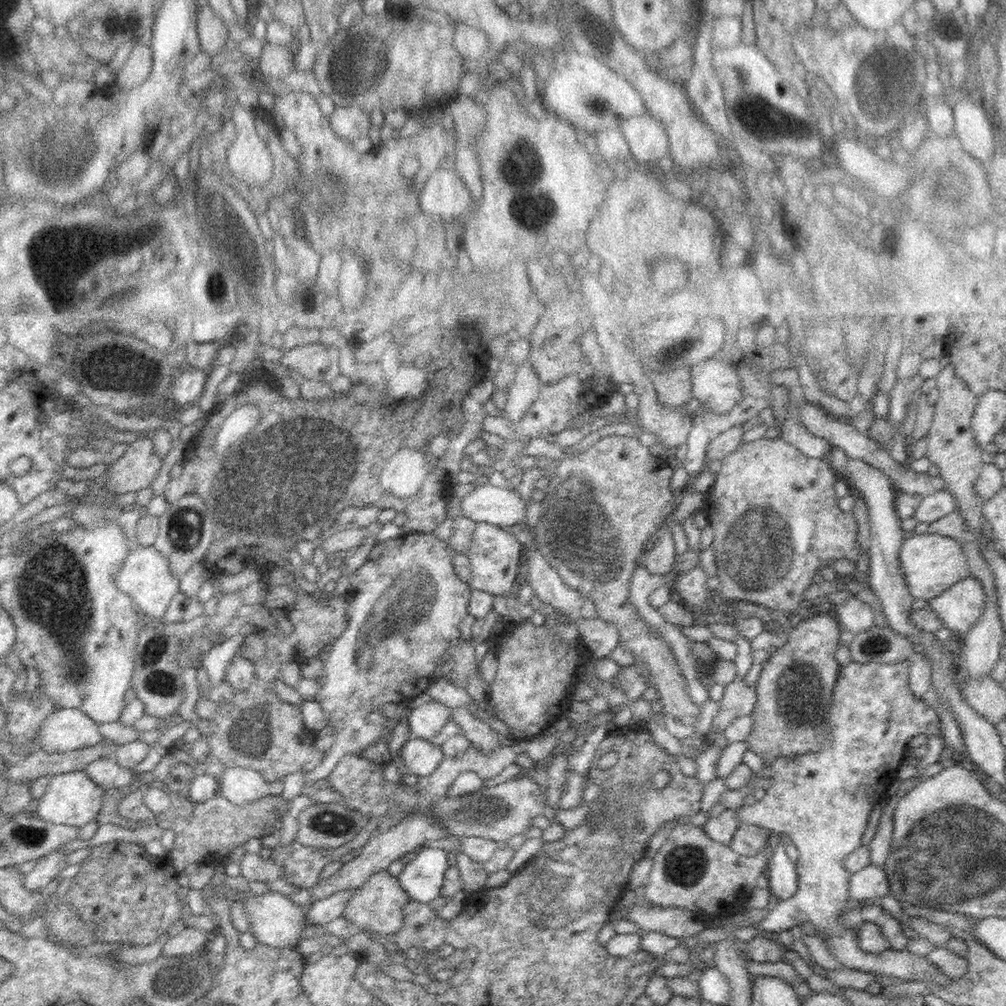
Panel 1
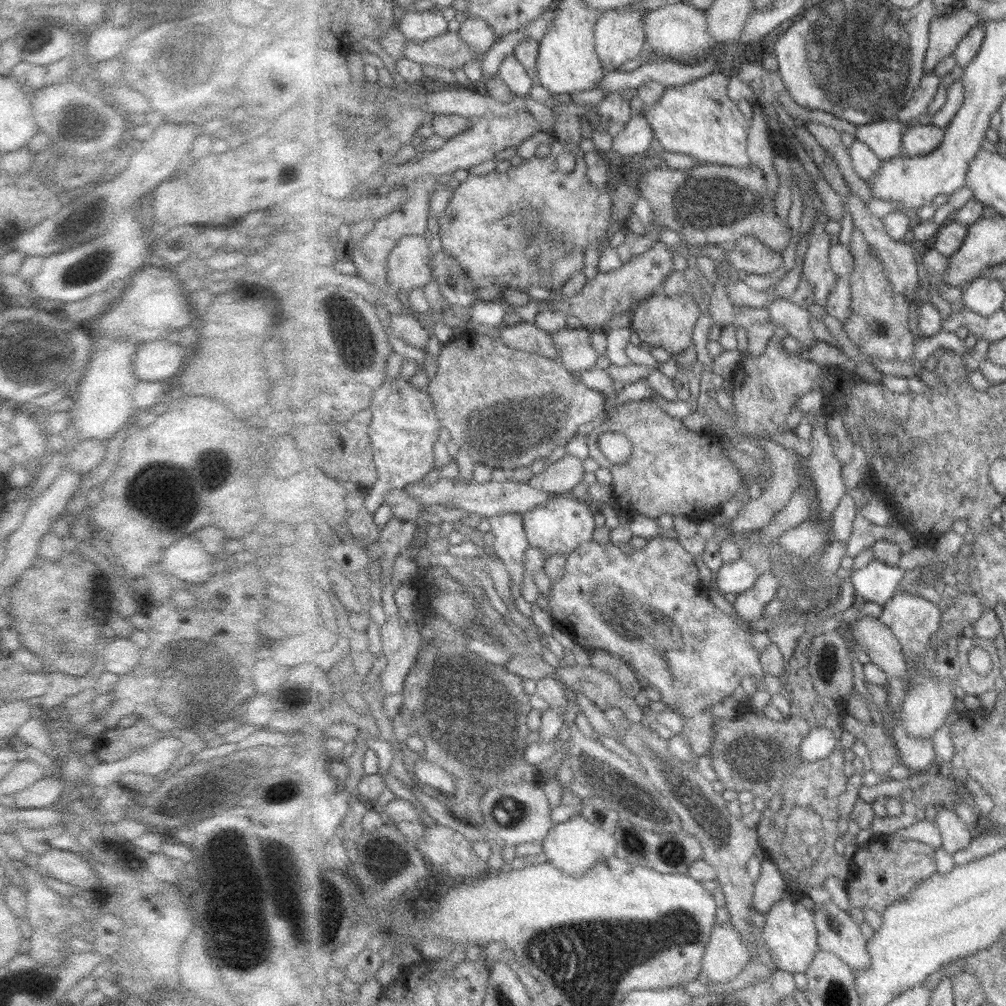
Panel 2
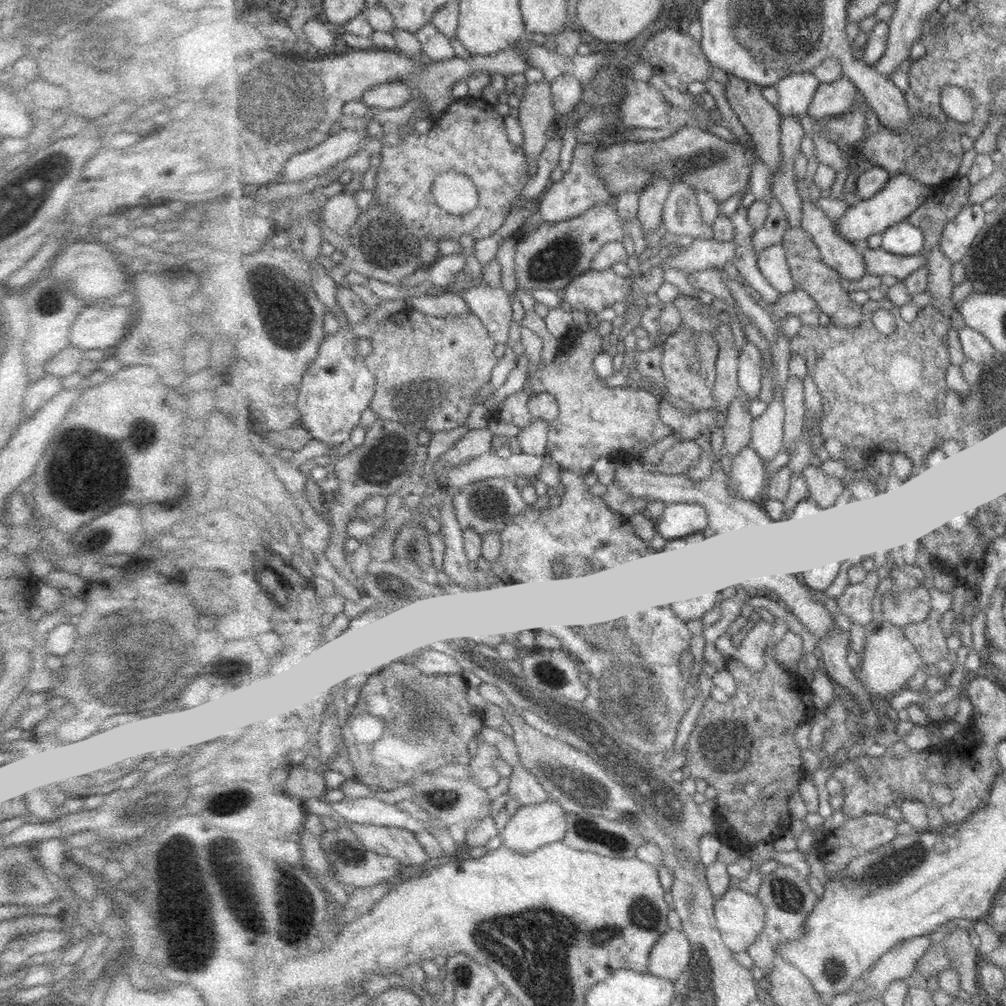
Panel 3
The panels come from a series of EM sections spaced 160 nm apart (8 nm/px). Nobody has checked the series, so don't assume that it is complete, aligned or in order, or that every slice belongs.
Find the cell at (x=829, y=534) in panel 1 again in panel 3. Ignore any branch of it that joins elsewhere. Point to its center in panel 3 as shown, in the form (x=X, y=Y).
(x=473, y=140)

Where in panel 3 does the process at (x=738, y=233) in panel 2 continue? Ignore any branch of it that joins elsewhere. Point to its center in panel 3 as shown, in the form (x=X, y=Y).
(x=707, y=162)

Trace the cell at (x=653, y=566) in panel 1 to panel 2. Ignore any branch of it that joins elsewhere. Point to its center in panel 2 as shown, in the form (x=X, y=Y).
(x=524, y=336)

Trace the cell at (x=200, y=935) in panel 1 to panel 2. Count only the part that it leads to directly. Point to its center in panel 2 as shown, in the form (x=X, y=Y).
(x=957, y=836)

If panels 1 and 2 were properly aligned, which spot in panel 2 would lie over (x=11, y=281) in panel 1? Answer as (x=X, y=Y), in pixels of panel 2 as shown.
(x=278, y=994)

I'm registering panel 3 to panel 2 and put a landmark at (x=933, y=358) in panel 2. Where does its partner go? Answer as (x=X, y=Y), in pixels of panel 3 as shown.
(x=857, y=299)

